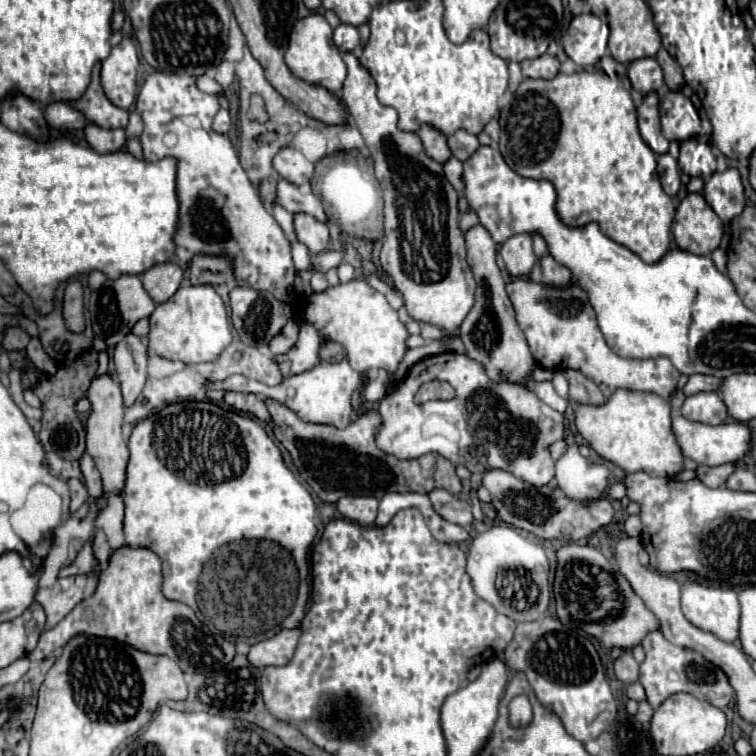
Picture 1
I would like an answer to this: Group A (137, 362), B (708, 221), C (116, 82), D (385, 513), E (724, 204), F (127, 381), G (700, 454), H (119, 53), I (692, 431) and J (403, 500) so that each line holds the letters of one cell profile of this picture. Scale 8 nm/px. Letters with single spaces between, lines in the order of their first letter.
A F
B
C H
D J
E
G I

